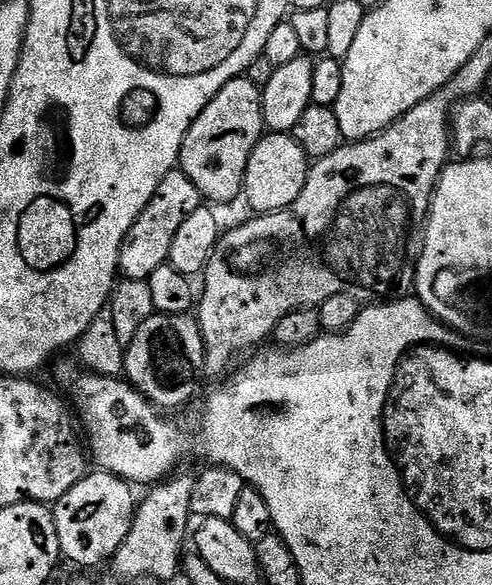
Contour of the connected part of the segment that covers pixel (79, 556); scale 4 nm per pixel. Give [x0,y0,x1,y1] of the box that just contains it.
[52,470,135,568]

